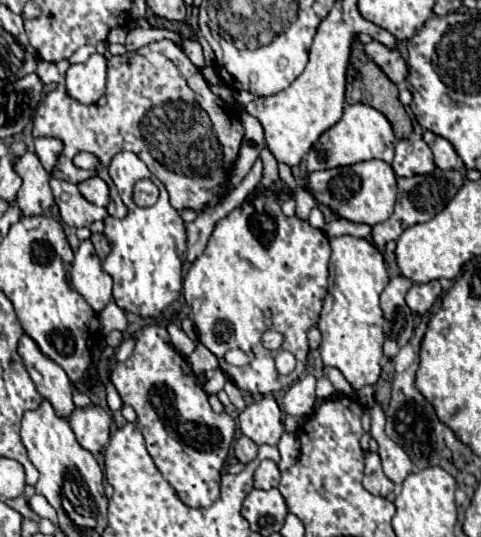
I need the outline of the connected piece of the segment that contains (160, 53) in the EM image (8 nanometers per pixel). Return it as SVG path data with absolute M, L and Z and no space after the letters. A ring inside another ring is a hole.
M154 41L140 51L112 57L108 61L108 103L104 107L88 107L72 101L66 93L64 75L58 73L54 63L38 61L36 73L44 85L58 83L58 89L44 97L34 115L34 137L48 135L58 137L64 143L64 151L52 169L52 177L78 185L88 177L100 175L110 187L110 205L106 209L112 217L122 219L128 211L106 173L116 153L134 151L164 183L174 209L182 211L190 207L202 211L208 205L216 205L222 183L228 179L230 167L238 155L244 127L240 123L240 113L210 91L200 69L192 65L174 41ZM80 151L94 153L104 169L100 173L78 169L72 163L72 157Z

